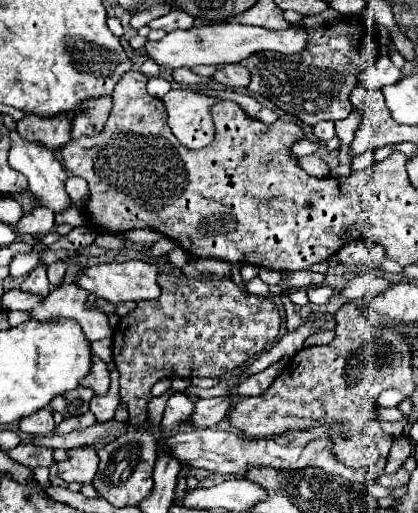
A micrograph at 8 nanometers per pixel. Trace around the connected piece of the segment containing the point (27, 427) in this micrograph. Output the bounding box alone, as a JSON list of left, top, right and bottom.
[20,409,54,435]

